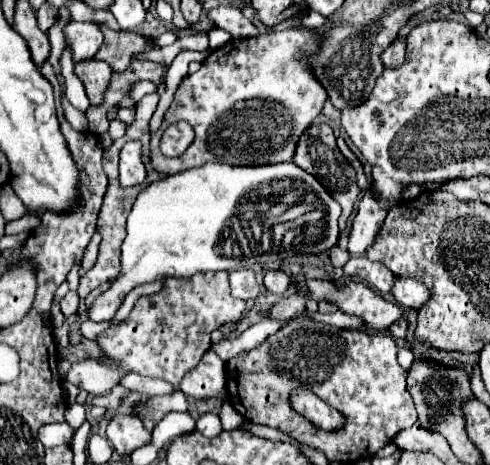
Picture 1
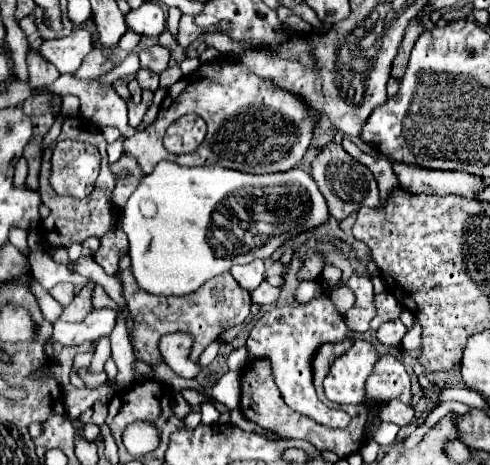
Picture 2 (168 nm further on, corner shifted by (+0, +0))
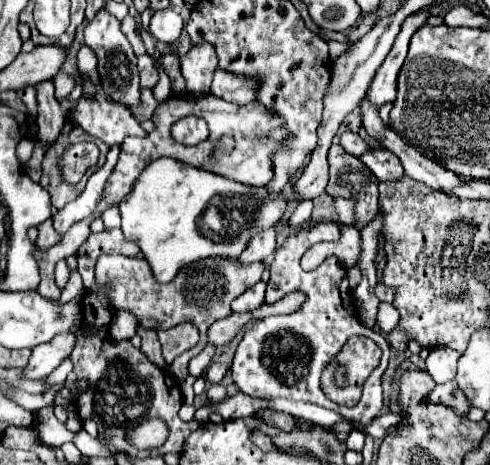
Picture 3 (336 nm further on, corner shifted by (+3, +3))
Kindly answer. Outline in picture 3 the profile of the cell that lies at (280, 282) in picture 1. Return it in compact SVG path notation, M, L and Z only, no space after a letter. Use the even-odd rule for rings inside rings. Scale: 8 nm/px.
M259 281L255 283L249 291L245 291L243 295L239 295L233 303L231 309L235 313L245 313L245 311L253 311L257 307L261 307L265 303L265 283Z

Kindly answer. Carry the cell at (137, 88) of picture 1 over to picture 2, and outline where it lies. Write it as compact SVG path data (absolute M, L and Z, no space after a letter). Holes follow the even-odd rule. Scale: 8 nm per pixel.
M156 44L156 46L140 52L140 66L142 68L152 68L152 72L160 74L164 68L168 68L168 58L170 58L168 48L162 48L162 46Z

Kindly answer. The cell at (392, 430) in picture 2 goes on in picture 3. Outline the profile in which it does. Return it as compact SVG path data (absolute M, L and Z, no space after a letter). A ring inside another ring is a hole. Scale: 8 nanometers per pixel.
M449 381L437 386L426 397L427 403L443 403L452 407L460 415L467 415L469 402L465 395L457 388L456 381Z

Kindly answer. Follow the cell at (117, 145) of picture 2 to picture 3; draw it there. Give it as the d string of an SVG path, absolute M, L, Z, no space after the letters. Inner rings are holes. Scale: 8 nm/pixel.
M109 207L107 211L103 211L101 219L103 219L105 229L115 229L115 227L121 225L121 217L119 217L119 209L117 207Z

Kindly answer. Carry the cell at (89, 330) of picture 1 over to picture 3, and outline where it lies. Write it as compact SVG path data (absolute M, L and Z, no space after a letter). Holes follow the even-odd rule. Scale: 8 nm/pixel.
M65 359L51 375L49 375L49 379L47 379L47 389L53 385L53 383L59 383L59 381L63 381L69 373L73 371L73 363L69 361L69 359Z

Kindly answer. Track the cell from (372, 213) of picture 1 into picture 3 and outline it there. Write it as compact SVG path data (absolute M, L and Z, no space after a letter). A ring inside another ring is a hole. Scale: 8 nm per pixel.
M351 131L341 135L341 147L355 157L361 157L365 151L369 151L369 145L357 133L351 133Z

